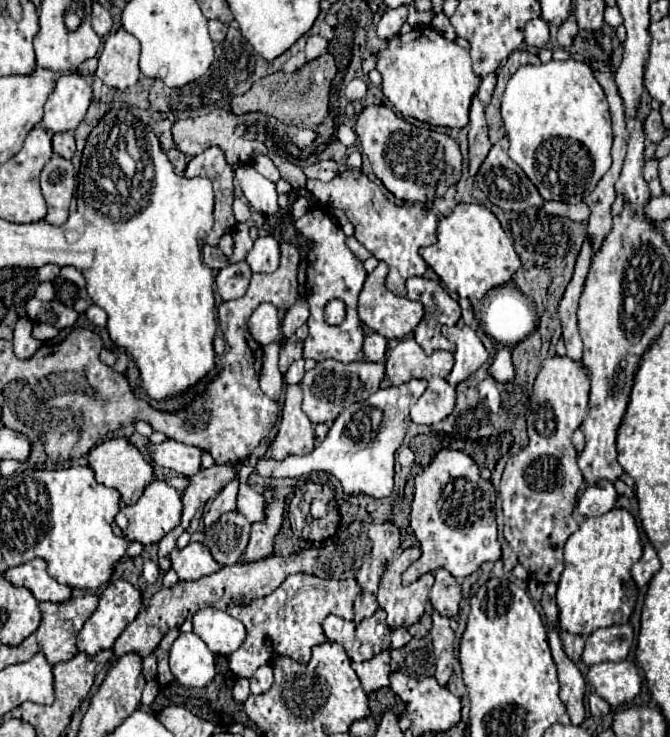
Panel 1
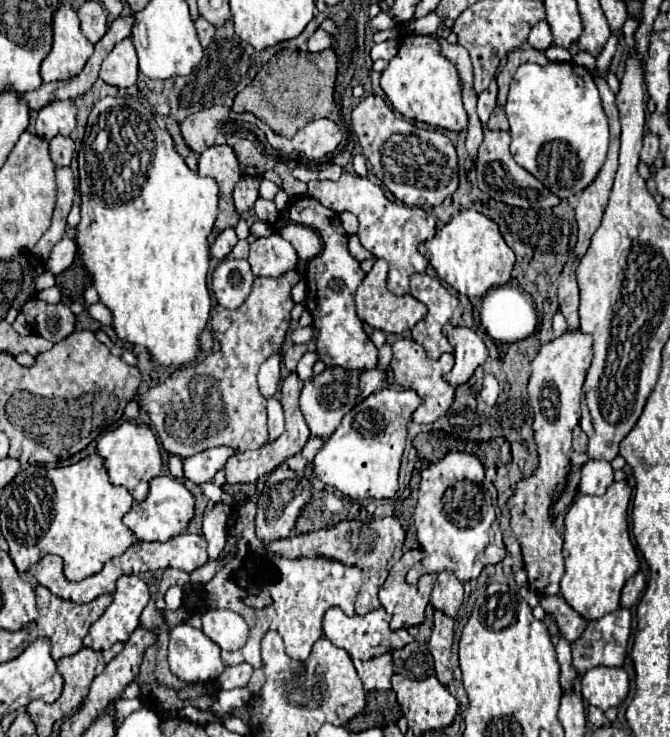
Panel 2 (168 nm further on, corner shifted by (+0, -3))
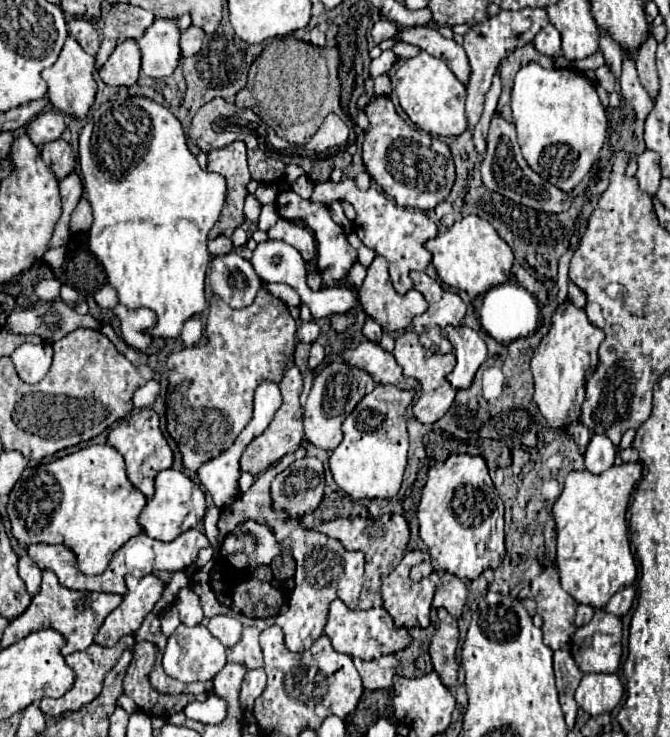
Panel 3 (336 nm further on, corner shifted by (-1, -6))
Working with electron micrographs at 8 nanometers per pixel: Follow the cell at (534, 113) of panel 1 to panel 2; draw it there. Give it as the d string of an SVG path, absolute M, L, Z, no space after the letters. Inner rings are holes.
M522 63L510 83L506 115L510 121L512 135L512 157L520 167L532 173L544 187L548 187L556 197L568 199L582 193L600 173L606 153L608 153L608 119L602 109L598 89L594 85L592 73L576 63Z

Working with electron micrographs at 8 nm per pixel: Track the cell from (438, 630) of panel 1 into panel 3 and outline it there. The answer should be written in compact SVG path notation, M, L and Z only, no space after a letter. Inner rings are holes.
M439 610L439 630L435 632L429 654L435 666L435 672L441 676L441 682L451 688L457 684L457 642L459 642L459 628L457 620L445 610Z

